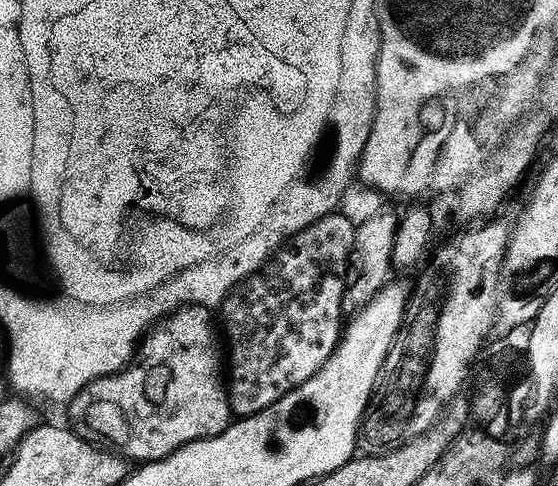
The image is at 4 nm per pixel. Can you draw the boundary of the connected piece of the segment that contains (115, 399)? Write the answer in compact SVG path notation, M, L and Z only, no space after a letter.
M184 304L176 308L174 312L164 316L163 319L158 321L158 323L156 323L154 327L152 327L150 331L148 331L146 335L144 335L143 339L139 341L135 350L135 354L131 357L131 362L127 365L126 368L122 368L122 370L120 370L119 372L110 372L108 376L99 376L96 378L96 380L90 380L89 383L87 383L87 385L83 387L81 391L79 391L79 393L76 394L75 397L73 397L71 401L66 405L67 412L69 415L71 415L71 421L69 421L69 427L71 431L77 433L78 436L80 436L80 438L82 438L83 440L88 440L90 444L106 446L108 449L110 449L110 451L126 458L128 461L131 462L163 460L165 457L168 456L169 453L175 452L176 450L178 450L178 448L180 448L181 446L185 446L189 442L193 442L194 440L204 440L205 438L209 438L210 436L216 436L217 434L221 434L222 432L224 432L227 428L227 425L232 423L233 413L231 408L227 405L227 390L225 387L225 376L224 373L221 371L221 348L220 345L219 348L217 345L215 345L215 332L217 336L217 328L216 325L215 328L213 325L211 325L211 316L213 320L212 309L205 307L204 304Z

